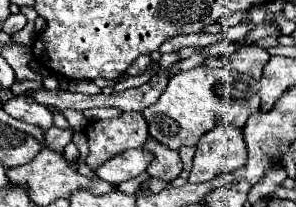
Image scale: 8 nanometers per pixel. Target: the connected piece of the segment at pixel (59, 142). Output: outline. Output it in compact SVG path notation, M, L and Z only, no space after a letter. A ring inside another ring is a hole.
M51 126L49 130L45 130L45 140L47 140L47 146L51 150L63 152L63 148L73 140L73 134L75 134L75 130L65 130L65 128Z

